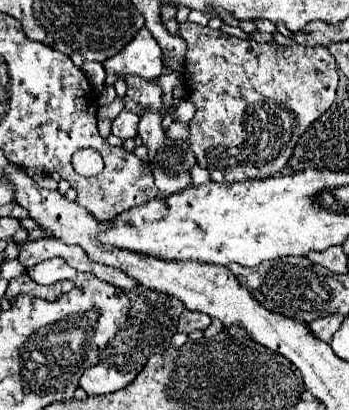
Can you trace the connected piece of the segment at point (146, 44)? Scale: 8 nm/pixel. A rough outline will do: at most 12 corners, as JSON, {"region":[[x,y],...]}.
{"region":[[141,28],[123,52],[107,60],[105,84],[137,74],[163,74],[161,48]]}

